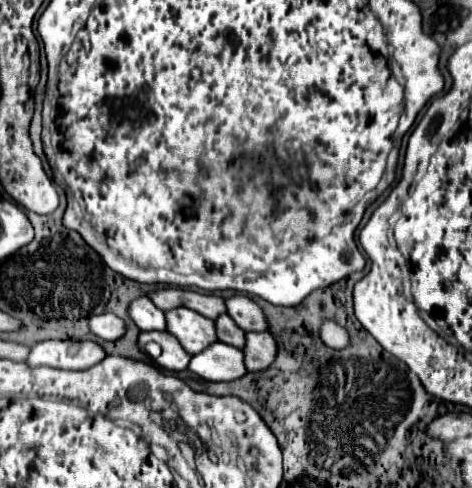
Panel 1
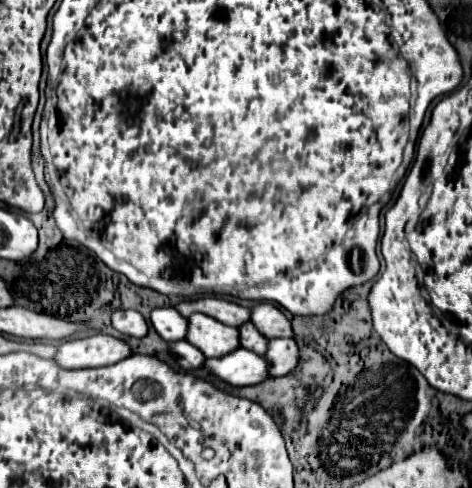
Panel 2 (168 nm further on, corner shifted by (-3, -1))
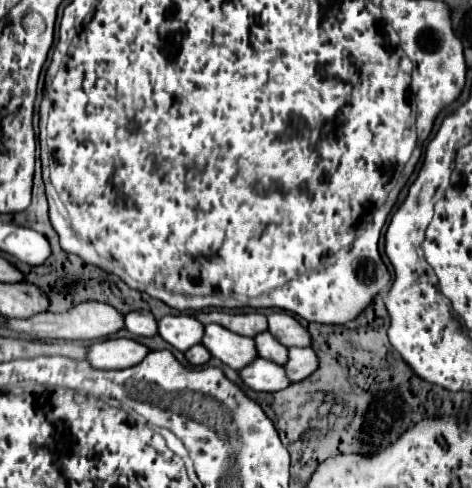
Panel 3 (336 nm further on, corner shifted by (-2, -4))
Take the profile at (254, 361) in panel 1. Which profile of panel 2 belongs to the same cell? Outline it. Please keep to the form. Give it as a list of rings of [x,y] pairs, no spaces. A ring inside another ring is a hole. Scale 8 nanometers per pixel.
[[[270,339],[264,359],[268,361],[270,377],[288,375],[298,363],[298,347],[294,339]]]

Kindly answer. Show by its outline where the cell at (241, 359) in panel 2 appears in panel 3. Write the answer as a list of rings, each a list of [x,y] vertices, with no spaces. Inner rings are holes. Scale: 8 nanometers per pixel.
[[[257,358],[253,364],[243,368],[239,374],[243,382],[257,392],[279,392],[291,386],[291,380],[287,378],[283,366],[271,360],[263,360],[263,358]]]

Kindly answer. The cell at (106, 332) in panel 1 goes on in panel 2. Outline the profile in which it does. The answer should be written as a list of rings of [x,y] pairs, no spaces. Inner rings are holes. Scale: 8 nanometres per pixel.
[[[114,311],[112,327],[130,337],[144,337],[148,331],[148,325],[138,311]]]

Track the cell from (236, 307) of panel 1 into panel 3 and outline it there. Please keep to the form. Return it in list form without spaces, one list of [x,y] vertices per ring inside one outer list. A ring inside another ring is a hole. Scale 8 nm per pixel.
[[[285,312],[269,314],[269,332],[287,348],[311,344],[311,336],[307,334],[307,330]]]

